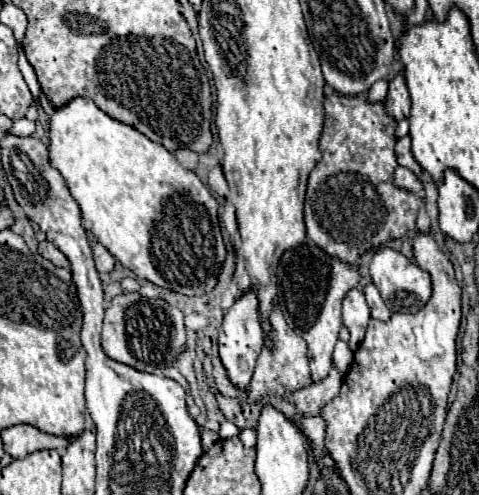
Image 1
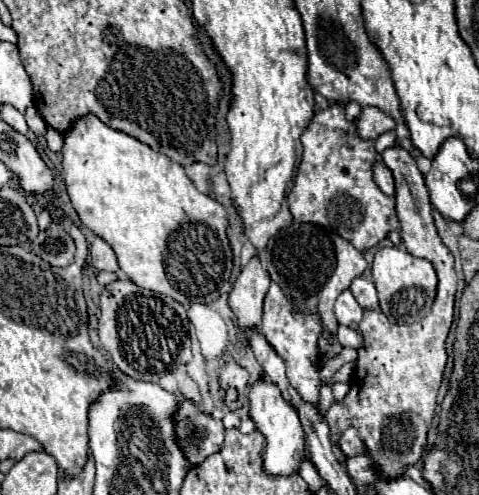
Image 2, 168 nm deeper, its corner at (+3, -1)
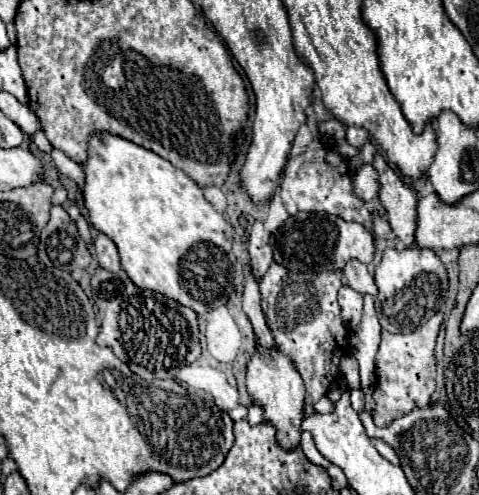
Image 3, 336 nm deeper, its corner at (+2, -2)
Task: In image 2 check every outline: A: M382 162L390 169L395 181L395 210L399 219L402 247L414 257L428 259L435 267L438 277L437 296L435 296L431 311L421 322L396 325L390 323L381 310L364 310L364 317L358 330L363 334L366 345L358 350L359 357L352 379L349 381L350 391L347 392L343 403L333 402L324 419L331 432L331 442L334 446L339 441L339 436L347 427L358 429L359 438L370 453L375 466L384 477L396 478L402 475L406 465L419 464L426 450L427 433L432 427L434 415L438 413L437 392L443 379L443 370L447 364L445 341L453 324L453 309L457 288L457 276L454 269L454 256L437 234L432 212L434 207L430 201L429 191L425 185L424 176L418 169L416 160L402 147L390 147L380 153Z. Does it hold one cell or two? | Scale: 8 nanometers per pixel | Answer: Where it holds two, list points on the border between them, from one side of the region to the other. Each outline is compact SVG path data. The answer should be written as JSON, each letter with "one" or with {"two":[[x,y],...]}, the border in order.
{"A":"one"}

